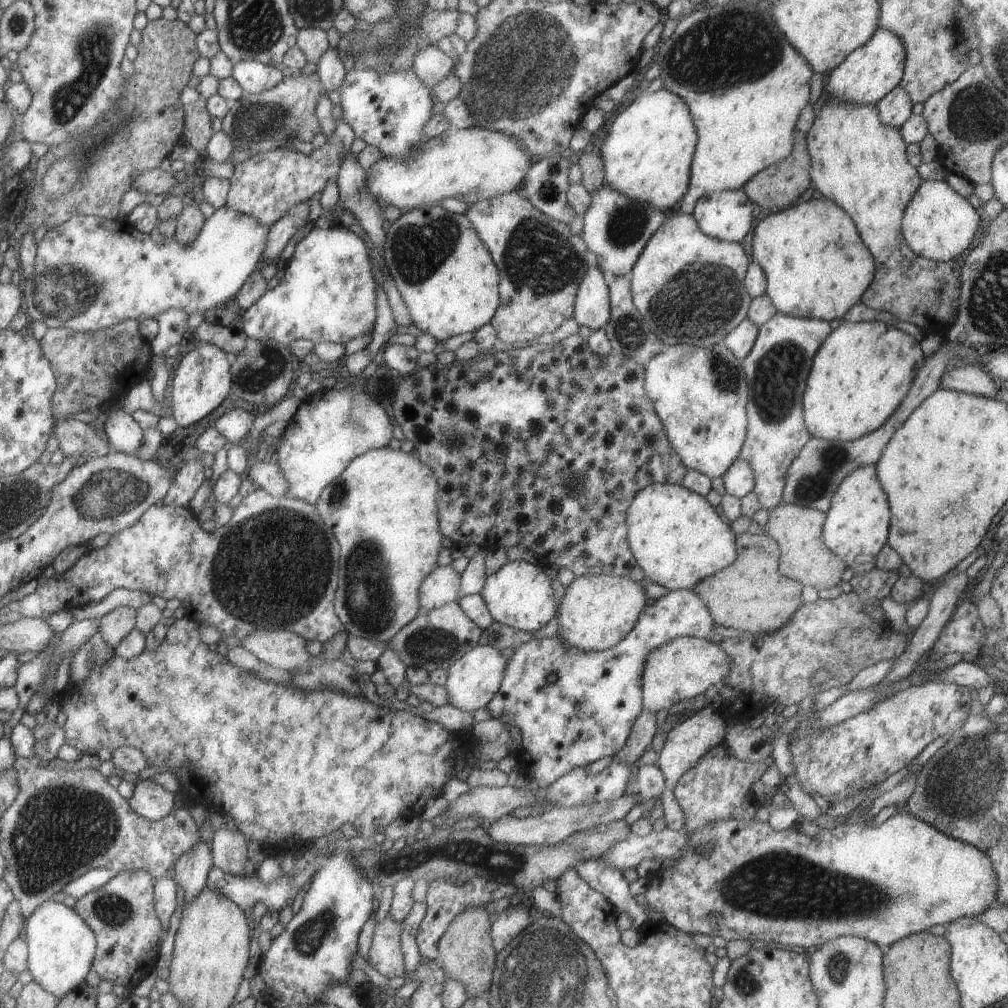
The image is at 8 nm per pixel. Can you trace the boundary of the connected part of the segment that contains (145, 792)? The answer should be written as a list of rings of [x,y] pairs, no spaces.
[[[151,778],[138,780],[127,804],[133,812],[147,820],[156,821],[173,810],[178,794],[165,790]]]

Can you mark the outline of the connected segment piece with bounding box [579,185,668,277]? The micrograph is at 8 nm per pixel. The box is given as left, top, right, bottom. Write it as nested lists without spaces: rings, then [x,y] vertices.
[[[605,185],[595,190],[590,198],[591,204],[583,214],[583,226],[579,235],[602,274],[609,272],[613,276],[629,277],[645,243],[651,238],[655,229],[663,224],[668,213],[657,210],[651,204],[631,200],[629,196],[619,194],[614,188]]]

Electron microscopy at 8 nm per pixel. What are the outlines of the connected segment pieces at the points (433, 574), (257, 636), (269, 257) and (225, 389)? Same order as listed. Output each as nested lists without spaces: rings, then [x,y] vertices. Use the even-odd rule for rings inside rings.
[[[435,565],[419,585],[418,603],[425,610],[433,610],[443,604],[457,602],[459,585],[460,574],[451,565]]]
[[[255,630],[239,640],[240,646],[248,650],[259,662],[291,671],[311,656],[305,648],[305,639],[285,630]]]
[[[305,200],[305,202],[291,206],[283,216],[279,216],[279,220],[270,226],[269,232],[267,232],[267,242],[263,248],[263,262],[267,262],[267,264],[273,262],[281,254],[283,247],[289,242],[289,238],[299,228],[306,225],[309,204],[309,200]]]
[[[201,344],[186,352],[176,364],[171,379],[170,414],[177,426],[186,427],[195,424],[227,398],[231,384],[229,367],[225,352],[215,345]]]

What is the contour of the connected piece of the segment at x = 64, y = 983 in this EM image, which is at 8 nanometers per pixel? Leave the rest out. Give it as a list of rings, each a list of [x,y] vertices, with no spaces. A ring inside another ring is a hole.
[[[52,900],[43,902],[41,906],[37,906],[33,910],[31,916],[25,919],[22,933],[22,938],[27,944],[27,969],[32,976],[32,980],[40,984],[47,992],[61,998],[67,992],[73,992],[77,988],[77,984],[85,982],[87,973],[92,969],[96,940],[91,928],[85,924],[85,921],[72,907]]]

